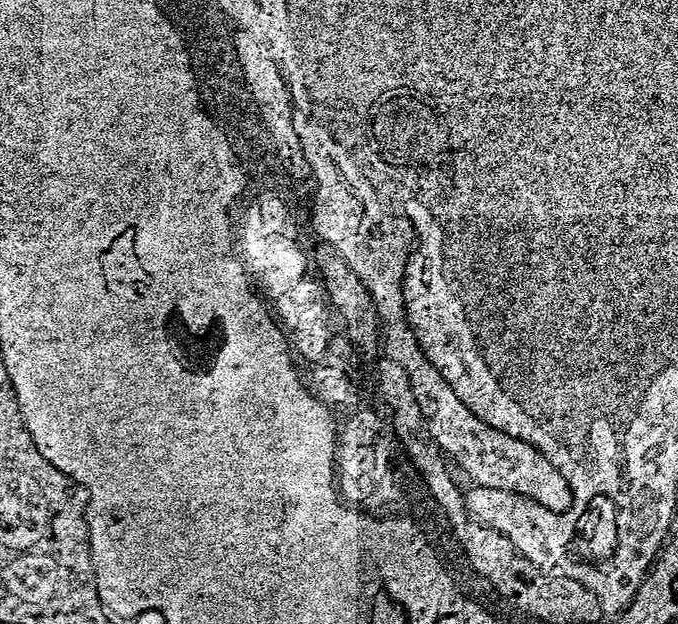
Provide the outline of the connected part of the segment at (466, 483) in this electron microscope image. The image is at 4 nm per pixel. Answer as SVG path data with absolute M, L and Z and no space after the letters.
M430 363L428 368L412 368L412 377L408 379L410 382L412 393L415 396L415 400L419 406L420 416L423 420L423 423L429 428L463 428L464 431L460 433L460 455L458 458L458 466L456 466L456 474L458 474L458 485L462 488L477 488L478 486L488 486L491 489L502 489L510 490L512 493L522 494L524 497L533 497L533 498L548 498L544 496L565 496L566 498L573 495L572 491L569 488L569 483L566 482L566 478L562 477L562 474L558 473L553 466L553 464L546 459L544 455L538 449L530 446L528 443L522 442L521 439L516 439L513 436L509 435L508 432L499 431L498 429L489 426L488 422L485 419L476 417L466 404L456 396L456 392L452 390L451 386L446 382L445 378L441 376L440 372L434 368Z

